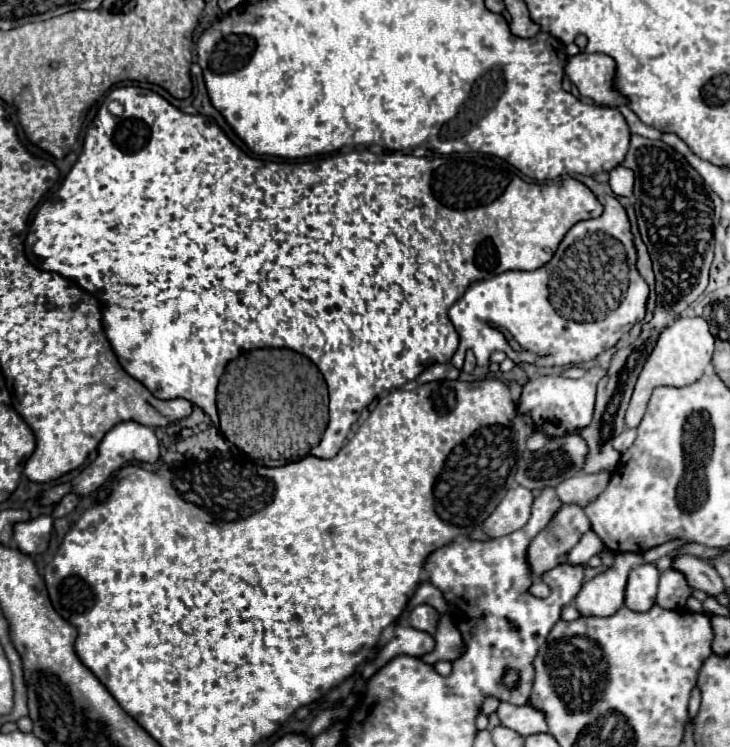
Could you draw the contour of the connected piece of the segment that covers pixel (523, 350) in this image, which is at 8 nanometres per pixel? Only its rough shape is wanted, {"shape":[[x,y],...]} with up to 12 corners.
{"shape":[[624,207],[450,307],[478,365],[566,367],[646,315]]}

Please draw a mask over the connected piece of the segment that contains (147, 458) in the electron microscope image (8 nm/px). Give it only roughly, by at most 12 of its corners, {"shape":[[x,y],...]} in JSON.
{"shape":[[114,425],[96,459],[66,485],[44,493],[58,503],[66,493],[88,495],[128,461],[154,463],[160,445],[152,427]]}

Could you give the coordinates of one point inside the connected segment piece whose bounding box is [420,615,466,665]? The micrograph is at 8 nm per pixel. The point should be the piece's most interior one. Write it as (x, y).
(449, 645)

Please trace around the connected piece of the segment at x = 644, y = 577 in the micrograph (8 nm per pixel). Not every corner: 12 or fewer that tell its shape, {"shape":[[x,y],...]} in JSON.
{"shape":[[630,569],[624,605],[648,611],[656,603],[658,569]]}

